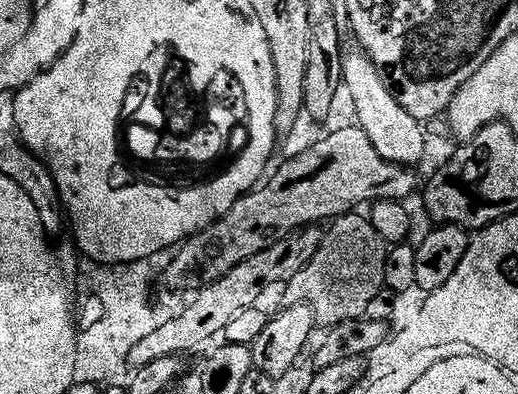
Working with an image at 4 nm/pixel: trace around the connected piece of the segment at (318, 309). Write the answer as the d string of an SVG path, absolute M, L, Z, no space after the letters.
M350 213L342 215L330 227L333 228L324 232L321 248L315 253L312 261L287 284L288 302L309 306L316 315L316 322L325 329L339 325L343 321L362 318L371 301L375 301L377 295L386 290L384 265L387 245L383 241L383 237L379 237L379 233L375 233L368 218L361 213Z

